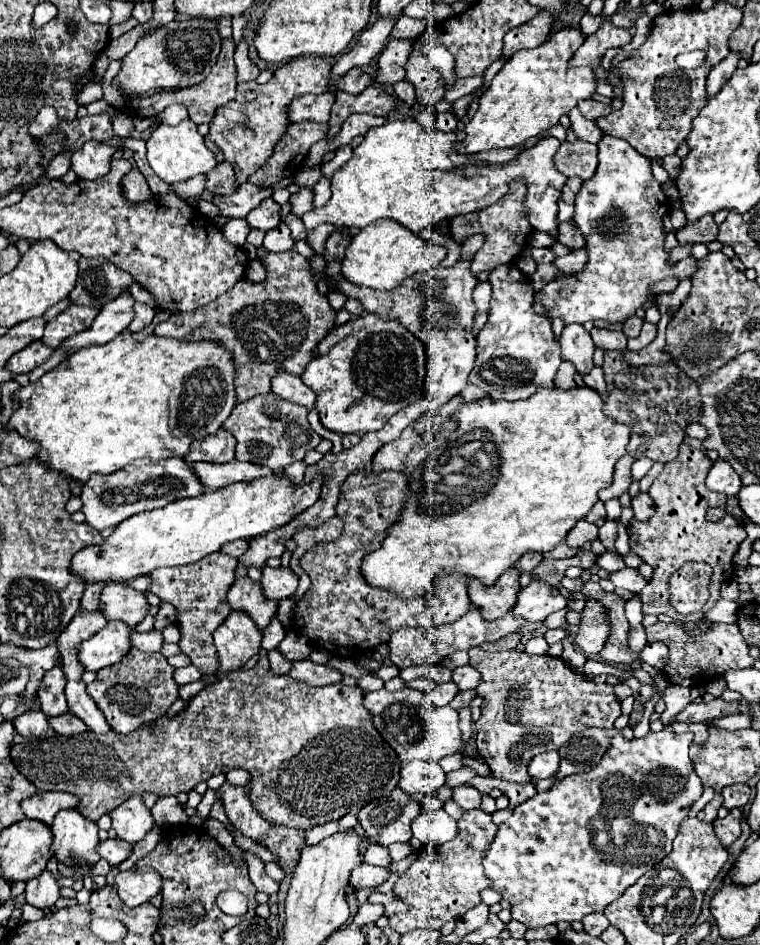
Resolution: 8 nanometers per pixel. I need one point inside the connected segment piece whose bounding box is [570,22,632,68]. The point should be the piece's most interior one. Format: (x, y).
(590, 53)

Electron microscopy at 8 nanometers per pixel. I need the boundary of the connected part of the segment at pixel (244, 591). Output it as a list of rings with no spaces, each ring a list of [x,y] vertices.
[[[238,578],[232,588],[228,590],[228,602],[234,610],[244,610],[250,614],[250,618],[256,622],[260,630],[268,626],[272,616],[278,610],[278,602],[268,600],[262,594],[262,584],[246,578]]]

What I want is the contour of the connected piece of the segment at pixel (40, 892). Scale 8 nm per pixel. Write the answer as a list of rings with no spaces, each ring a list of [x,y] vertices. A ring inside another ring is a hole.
[[[42,872],[38,878],[34,878],[26,884],[24,896],[30,906],[36,906],[40,910],[52,910],[54,902],[60,896],[60,886],[56,884],[56,880],[52,878],[50,872]]]

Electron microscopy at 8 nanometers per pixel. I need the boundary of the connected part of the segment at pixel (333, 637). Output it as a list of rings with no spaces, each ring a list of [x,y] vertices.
[[[378,472],[370,476],[350,476],[346,484],[342,484],[342,500],[336,506],[336,516],[344,522],[342,534],[328,542],[318,544],[312,550],[308,550],[300,558],[300,568],[310,576],[310,588],[308,592],[296,602],[294,612],[294,630],[302,636],[306,636],[316,650],[326,650],[332,656],[338,658],[350,658],[356,660],[358,656],[368,654],[378,644],[384,644],[390,640],[390,634],[400,628],[436,628],[440,624],[456,622],[460,616],[464,616],[470,610],[470,598],[468,598],[468,580],[466,576],[442,576],[438,584],[434,586],[434,592],[430,596],[418,598],[418,600],[398,600],[396,596],[390,596],[390,592],[382,592],[380,588],[370,588],[366,580],[362,580],[362,574],[358,572],[362,558],[378,544],[382,544],[386,536],[386,528],[394,524],[394,520],[400,516],[404,508],[404,498],[408,494],[408,478],[402,472]]]

